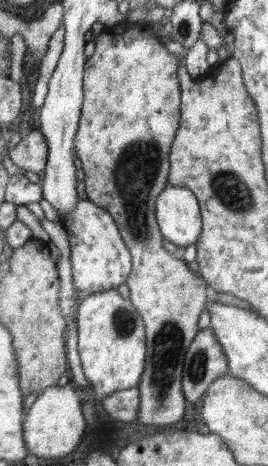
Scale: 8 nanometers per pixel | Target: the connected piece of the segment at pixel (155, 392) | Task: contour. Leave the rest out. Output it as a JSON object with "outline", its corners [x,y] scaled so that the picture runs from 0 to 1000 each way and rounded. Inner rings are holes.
{"outline":[[[455,45],[433,56],[392,56],[351,88],[358,92],[358,107],[343,122],[321,131],[310,159],[310,221],[306,236],[299,236],[299,258],[291,260],[291,281],[284,283],[276,300],[280,328],[291,341],[306,345],[306,363],[313,365],[310,388],[321,399],[325,427],[351,440],[392,448],[422,466],[429,481],[440,485],[451,511],[489,543],[493,573],[470,607],[485,624],[481,644],[522,674],[522,682],[541,700],[541,742],[549,745],[541,785],[519,824],[511,826],[519,835],[519,884],[511,886],[507,901],[515,908],[530,908],[530,912],[586,912],[593,916],[623,912],[631,916],[634,912],[649,912],[649,908],[664,908],[687,895],[687,882],[694,882],[694,858],[675,824],[690,758],[705,740],[720,734],[728,719],[746,708],[739,702],[746,674],[769,661],[769,650],[776,650],[776,633],[769,631],[772,607],[765,599],[743,588],[724,588],[716,579],[705,579],[701,564],[668,549],[668,543],[634,545],[604,530],[608,509],[578,464],[582,429],[604,406],[616,406],[631,397],[627,358],[634,358],[634,345],[627,345],[627,328],[634,328],[634,311],[649,303],[649,290],[657,290],[672,262],[675,191],[672,182],[664,182],[657,161],[657,155],[664,155],[668,120],[631,114],[612,97],[608,75],[582,62],[578,54],[549,49],[500,52]]]}

